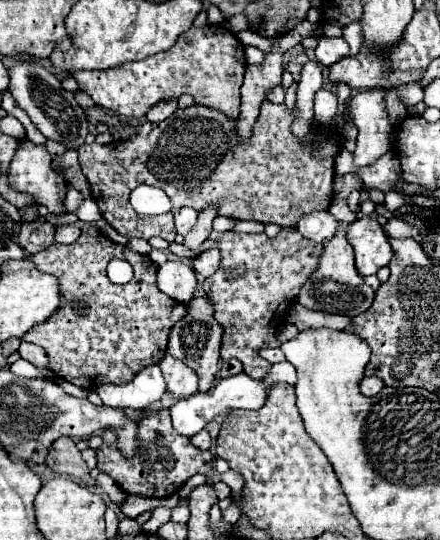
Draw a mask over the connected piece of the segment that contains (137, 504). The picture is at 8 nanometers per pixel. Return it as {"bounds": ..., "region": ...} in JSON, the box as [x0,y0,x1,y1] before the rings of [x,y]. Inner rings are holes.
{"bounds":[121,493,181,519],"region":[[[175,493],[171,497],[165,497],[165,499],[147,499],[147,497],[137,497],[137,495],[129,495],[125,497],[123,505],[121,505],[121,513],[125,517],[131,517],[135,519],[137,515],[145,513],[145,511],[153,511],[157,507],[175,507],[179,503],[181,495]]]}

